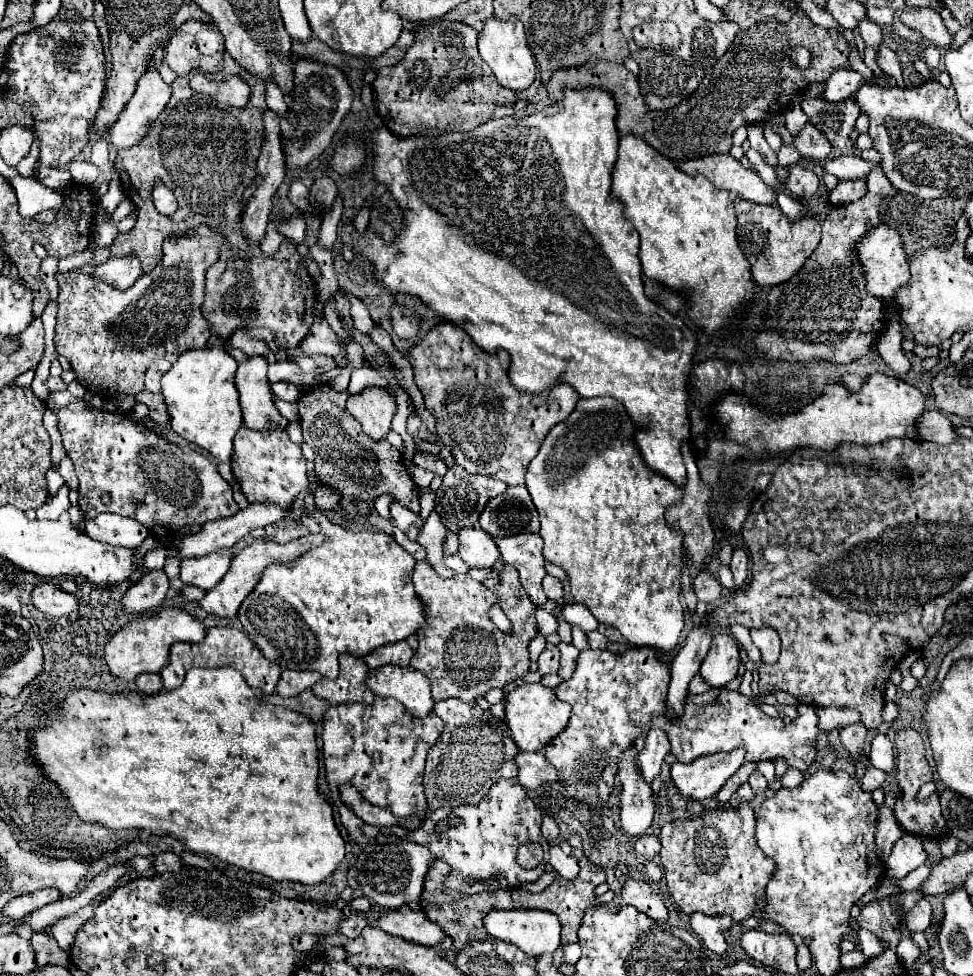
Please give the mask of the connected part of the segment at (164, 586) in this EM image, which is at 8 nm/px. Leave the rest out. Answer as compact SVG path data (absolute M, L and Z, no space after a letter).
M150 570L138 582L130 586L124 596L124 608L128 612L144 612L158 608L168 592L168 576L164 570Z

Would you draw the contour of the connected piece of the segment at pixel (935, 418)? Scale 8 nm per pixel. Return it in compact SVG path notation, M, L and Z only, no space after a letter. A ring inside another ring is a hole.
M928 410L926 414L922 414L916 422L916 434L922 440L928 442L936 442L936 444L950 444L956 440L956 432L954 426L948 422L948 418L938 412L938 410Z

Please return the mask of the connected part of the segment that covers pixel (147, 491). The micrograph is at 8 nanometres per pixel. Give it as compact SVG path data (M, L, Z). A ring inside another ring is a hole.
M68 390L50 392L46 404L58 416L58 428L62 434L64 448L68 452L68 458L74 462L76 476L80 480L78 504L82 514L86 514L86 518L94 518L100 512L114 512L126 518L134 518L142 526L146 526L150 534L160 540L160 544L172 548L178 546L182 538L198 534L202 530L200 526L204 526L208 520L230 518L240 510L232 498L230 484L218 474L216 464L204 454L192 450L190 446L170 442L160 434L156 434L154 430L132 422L130 418L120 418L120 414L98 410L86 404L82 398L72 396ZM102 494L110 494L112 502L102 504L100 500Z

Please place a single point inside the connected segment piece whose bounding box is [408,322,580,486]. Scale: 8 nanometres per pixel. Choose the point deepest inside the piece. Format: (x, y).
(493, 429)

